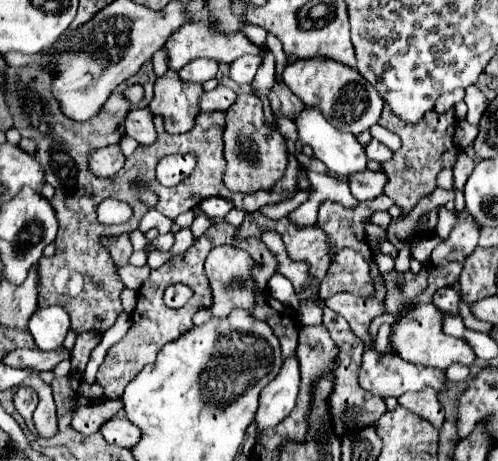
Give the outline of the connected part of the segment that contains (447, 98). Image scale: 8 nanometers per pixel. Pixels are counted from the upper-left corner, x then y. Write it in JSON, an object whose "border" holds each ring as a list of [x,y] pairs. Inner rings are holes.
{"border":[[[463,88],[453,90],[453,92],[449,92],[449,94],[443,94],[443,96],[435,102],[435,112],[447,112],[447,110],[455,108],[455,104],[463,100],[463,94],[465,94]]]}

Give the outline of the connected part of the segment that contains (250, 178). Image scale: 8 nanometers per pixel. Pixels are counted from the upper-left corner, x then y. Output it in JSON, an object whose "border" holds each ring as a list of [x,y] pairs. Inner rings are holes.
{"border":[[[243,94],[237,102],[227,110],[227,126],[225,126],[225,184],[231,192],[255,192],[261,188],[271,188],[287,166],[287,146],[281,134],[273,134],[265,124],[263,104],[255,94]]]}

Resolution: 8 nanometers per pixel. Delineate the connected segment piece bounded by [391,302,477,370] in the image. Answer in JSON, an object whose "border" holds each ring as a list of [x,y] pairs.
{"border":[[[431,302],[413,308],[411,312],[407,312],[395,324],[395,328],[391,330],[391,346],[407,362],[435,366],[435,368],[441,368],[441,370],[447,370],[451,364],[471,366],[477,358],[473,348],[465,340],[459,340],[455,336],[445,336],[445,332],[443,332],[443,314]]]}

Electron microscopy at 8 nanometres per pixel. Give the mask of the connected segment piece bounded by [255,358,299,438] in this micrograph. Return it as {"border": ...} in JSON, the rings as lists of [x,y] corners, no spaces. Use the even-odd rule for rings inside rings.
{"border":[[[287,358],[267,388],[263,388],[259,396],[259,408],[255,412],[257,438],[263,428],[271,428],[279,424],[279,420],[287,418],[295,408],[295,400],[299,394],[299,362],[297,358]]]}

